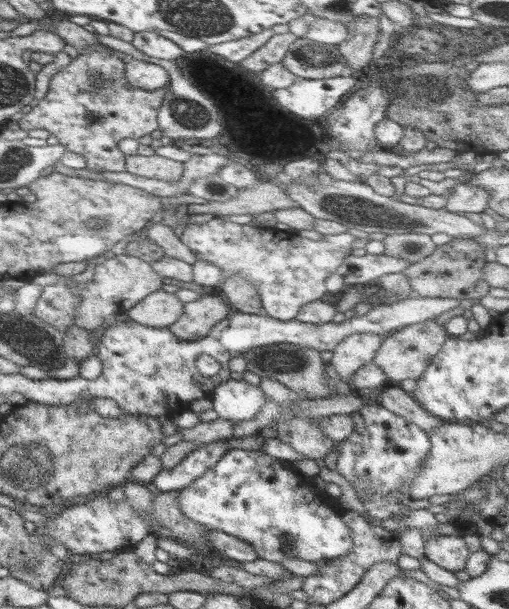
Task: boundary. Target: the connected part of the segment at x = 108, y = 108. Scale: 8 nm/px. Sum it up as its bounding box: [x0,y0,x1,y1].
[18,51,168,172]

